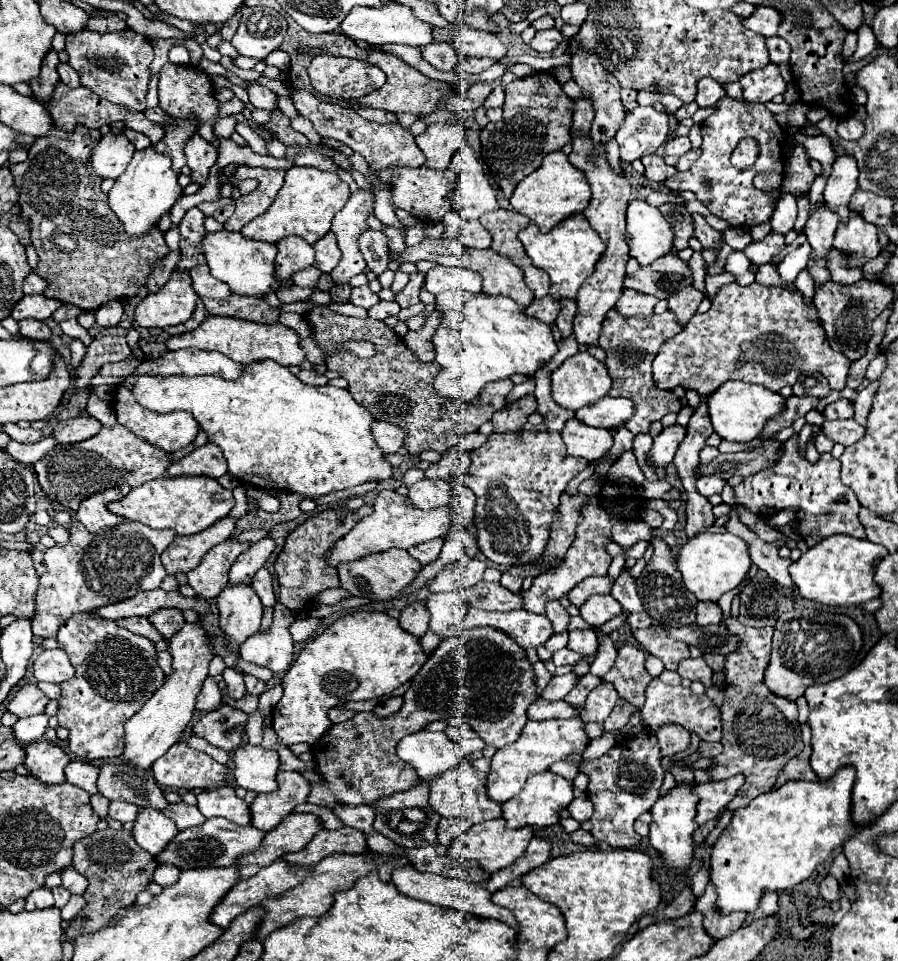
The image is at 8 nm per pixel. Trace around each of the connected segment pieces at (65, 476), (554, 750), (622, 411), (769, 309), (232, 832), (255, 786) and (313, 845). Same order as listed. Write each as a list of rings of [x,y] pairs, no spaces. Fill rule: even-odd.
[[[114,424],[102,426],[96,436],[84,442],[70,444],[64,448],[56,446],[40,464],[34,464],[34,472],[48,498],[76,512],[80,500],[88,498],[92,492],[120,486],[124,482],[128,482],[130,486],[144,484],[148,480],[160,478],[170,464],[172,458],[168,452],[154,448],[144,438],[136,436],[134,432],[128,432],[128,428],[124,428],[122,424]]]
[[[570,718],[570,720],[544,720],[544,722],[528,722],[522,728],[520,738],[506,746],[500,748],[492,756],[492,768],[488,772],[486,780],[486,794],[498,804],[504,804],[512,796],[516,796],[526,780],[534,774],[540,774],[548,770],[552,762],[564,760],[572,752],[582,752],[588,746],[588,736],[584,732],[584,722],[580,718]]]
[[[604,398],[604,400],[596,400],[588,406],[582,406],[574,412],[574,418],[596,426],[596,428],[616,428],[622,426],[624,420],[628,420],[628,416],[632,416],[634,412],[634,404],[628,398]]]
[[[736,282],[724,284],[712,298],[712,308],[706,314],[694,314],[694,318],[684,326],[678,336],[670,338],[660,346],[652,366],[652,378],[660,390],[674,390],[676,386],[682,386],[684,390],[696,390],[700,396],[714,392],[726,380],[754,382],[772,392],[778,392],[782,386],[792,386],[796,376],[804,370],[822,374],[828,380],[830,388],[840,392],[844,388],[844,380],[850,368],[844,354],[830,348],[828,338],[820,328],[814,304],[810,304],[808,308],[800,292],[762,286],[756,282],[750,286],[740,286]]]
[[[208,818],[204,820],[204,824],[180,830],[172,842],[168,842],[168,846],[160,852],[160,856],[156,856],[156,860],[160,864],[172,864],[180,870],[192,870],[192,868],[222,868],[222,866],[230,866],[234,864],[234,860],[240,854],[252,852],[260,846],[264,834],[252,826],[238,826],[232,824],[230,820],[222,820],[222,818]]]
[[[240,746],[236,748],[234,756],[236,768],[236,784],[254,790],[254,792],[272,792],[276,790],[276,774],[278,774],[278,754],[274,750],[266,750],[262,746]]]
[[[344,826],[340,830],[318,830],[316,836],[306,844],[304,850],[286,854],[282,860],[286,860],[290,866],[314,866],[322,858],[342,852],[342,854],[362,854],[366,850],[366,836],[360,830],[354,830],[350,826]]]

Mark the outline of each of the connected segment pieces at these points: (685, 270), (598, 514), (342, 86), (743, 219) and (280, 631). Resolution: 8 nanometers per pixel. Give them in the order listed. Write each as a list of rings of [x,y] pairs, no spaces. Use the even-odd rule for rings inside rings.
[[[666,254],[648,266],[640,266],[632,276],[624,278],[624,288],[652,294],[660,300],[670,298],[678,290],[690,286],[692,272],[676,254]]]
[[[592,496],[592,500],[588,502],[588,506],[582,512],[582,522],[576,528],[576,540],[574,540],[572,548],[566,552],[564,562],[558,568],[552,568],[546,574],[540,574],[534,578],[534,584],[522,592],[522,608],[528,612],[534,612],[534,614],[544,614],[544,606],[548,600],[552,600],[552,598],[558,600],[558,598],[566,596],[584,578],[604,576],[608,572],[608,566],[612,560],[606,552],[606,544],[610,542],[610,528],[612,528],[610,516],[600,506],[600,496]]]
[[[316,56],[310,62],[308,68],[310,74],[310,84],[314,86],[314,90],[322,96],[332,96],[332,98],[342,98],[342,100],[356,100],[360,96],[366,96],[374,90],[378,90],[386,81],[385,73],[378,68],[372,66],[364,60],[356,60],[356,58],[344,58],[344,56]]]
[[[726,96],[724,100],[720,100],[716,112],[712,116],[708,116],[706,122],[702,124],[700,158],[692,164],[690,170],[670,176],[664,182],[664,186],[672,188],[672,190],[686,188],[686,190],[694,192],[696,198],[710,210],[710,214],[726,220],[730,226],[736,226],[736,228],[758,226],[770,218],[772,200],[766,192],[754,188],[752,178],[766,170],[778,170],[778,172],[784,170],[784,160],[780,154],[782,142],[784,142],[784,132],[782,132],[780,124],[774,120],[774,114],[768,112],[764,104],[750,104],[750,102],[732,100]],[[742,138],[754,138],[760,148],[760,160],[756,160],[756,164],[746,170],[738,170],[730,164],[730,156]],[[704,178],[712,180],[710,188],[702,182]]]
[[[280,602],[274,606],[274,618],[266,632],[252,636],[240,648],[240,656],[248,662],[268,666],[274,674],[288,670],[294,658],[294,640],[288,632],[294,616]]]

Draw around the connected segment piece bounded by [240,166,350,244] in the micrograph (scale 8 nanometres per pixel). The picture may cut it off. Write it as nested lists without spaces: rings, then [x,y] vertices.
[[[292,166],[286,172],[284,186],[280,188],[274,204],[266,210],[262,218],[252,220],[246,224],[240,234],[250,240],[264,240],[264,242],[276,242],[284,236],[300,236],[308,244],[314,244],[322,236],[330,232],[330,222],[344,208],[344,204],[350,198],[348,184],[340,180],[334,172],[324,172],[318,168],[306,168],[306,166]]]

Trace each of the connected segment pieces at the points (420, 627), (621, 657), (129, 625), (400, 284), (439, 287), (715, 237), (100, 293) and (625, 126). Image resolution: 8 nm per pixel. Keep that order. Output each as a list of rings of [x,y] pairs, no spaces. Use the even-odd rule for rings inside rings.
[[[412,604],[412,606],[406,606],[402,612],[400,612],[400,618],[398,618],[398,624],[402,630],[406,630],[408,634],[412,636],[424,636],[424,632],[428,630],[428,610],[424,604]]]
[[[624,644],[618,648],[616,664],[600,680],[610,682],[620,696],[626,696],[636,708],[644,706],[644,690],[650,684],[650,674],[644,668],[644,650],[634,644]]]
[[[134,616],[134,618],[122,618],[118,620],[118,626],[134,632],[134,634],[140,634],[140,636],[146,636],[148,640],[152,642],[160,642],[164,640],[164,636],[148,622],[148,618],[142,618],[142,616]]]
[[[390,262],[390,270],[394,270],[394,272],[396,272],[396,280],[394,280],[394,284],[392,284],[392,292],[394,292],[394,294],[398,294],[398,292],[408,284],[410,276],[408,276],[408,274],[404,274],[404,272],[400,270],[400,266],[396,266],[396,264],[392,264],[392,262]]]
[[[434,266],[426,272],[424,288],[430,294],[438,294],[444,290],[466,290],[472,294],[482,292],[482,278],[480,274],[468,270],[468,268],[446,268],[446,266]]]
[[[692,214],[694,218],[694,236],[702,242],[704,248],[710,248],[710,246],[718,246],[720,240],[722,240],[722,234],[716,232],[714,228],[710,228],[704,220],[704,216],[700,214]]]
[[[52,128],[44,140],[36,140],[34,146],[28,148],[28,158],[24,162],[10,166],[14,184],[20,192],[20,214],[32,222],[30,238],[40,258],[36,274],[48,280],[44,296],[60,300],[62,304],[74,304],[80,310],[96,310],[108,300],[134,298],[146,284],[152,264],[170,250],[158,224],[140,238],[132,238],[124,232],[124,224],[120,224],[116,214],[108,208],[108,196],[100,190],[102,180],[92,172],[90,154],[96,146],[96,140],[100,140],[98,130],[78,128],[70,134]]]
[[[644,106],[626,112],[614,138],[620,146],[620,158],[624,162],[632,162],[654,154],[666,142],[666,134],[668,114],[658,112],[654,106]]]

